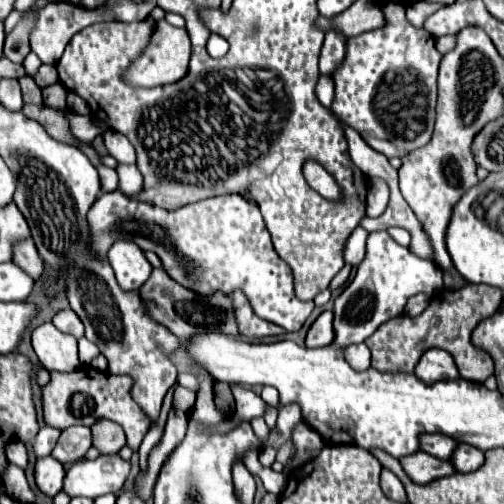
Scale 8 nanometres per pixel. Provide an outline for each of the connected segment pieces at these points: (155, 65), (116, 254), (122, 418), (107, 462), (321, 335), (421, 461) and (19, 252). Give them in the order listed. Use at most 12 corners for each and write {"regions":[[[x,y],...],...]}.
{"regions":[[[157,23],[151,43],[125,73],[157,87],[187,75],[187,31]],[[127,239],[111,245],[107,259],[125,291],[139,289],[153,267]],[[91,365],[51,371],[43,419],[67,429],[109,419],[137,451],[151,421],[131,379]],[[115,455],[81,459],[67,469],[69,497],[121,491],[131,461]],[[323,311],[307,333],[307,347],[335,339],[333,311]],[[425,451],[403,457],[405,473],[419,485],[457,473],[449,459]],[[33,239],[15,247],[13,263],[35,281],[43,281],[45,265]]]}

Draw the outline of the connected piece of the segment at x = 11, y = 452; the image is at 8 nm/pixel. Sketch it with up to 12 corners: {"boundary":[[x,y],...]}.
{"boundary":[[21,441],[7,445],[9,463],[27,469],[27,449]]}

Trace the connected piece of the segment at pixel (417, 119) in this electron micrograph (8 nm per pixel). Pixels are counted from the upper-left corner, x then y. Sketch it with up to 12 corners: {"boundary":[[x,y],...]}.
{"boundary":[[405,7],[347,43],[331,111],[403,157],[431,141],[443,55]]}

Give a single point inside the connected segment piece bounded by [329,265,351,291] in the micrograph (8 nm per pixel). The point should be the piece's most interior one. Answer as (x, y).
(339, 280)

